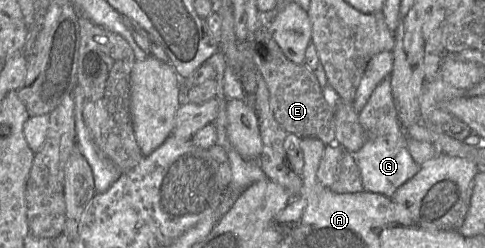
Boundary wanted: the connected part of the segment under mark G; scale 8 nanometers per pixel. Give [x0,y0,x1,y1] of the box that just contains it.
[353,76,421,198]

